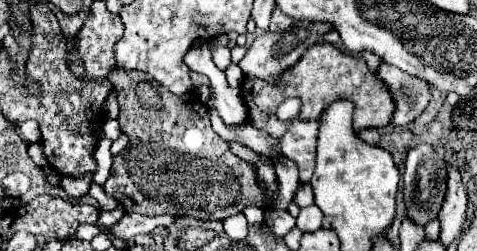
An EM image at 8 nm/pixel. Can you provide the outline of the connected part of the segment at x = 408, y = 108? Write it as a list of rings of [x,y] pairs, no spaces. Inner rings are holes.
[[[380,62],[376,76],[388,86],[394,98],[396,110],[392,114],[392,124],[396,126],[406,126],[408,122],[416,120],[432,98],[430,84],[426,80],[414,78],[386,62]]]

